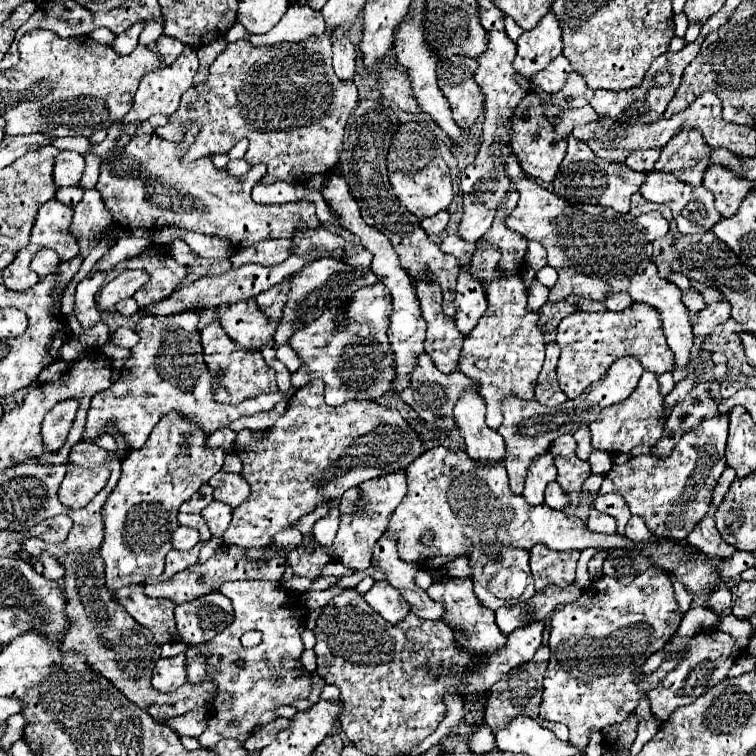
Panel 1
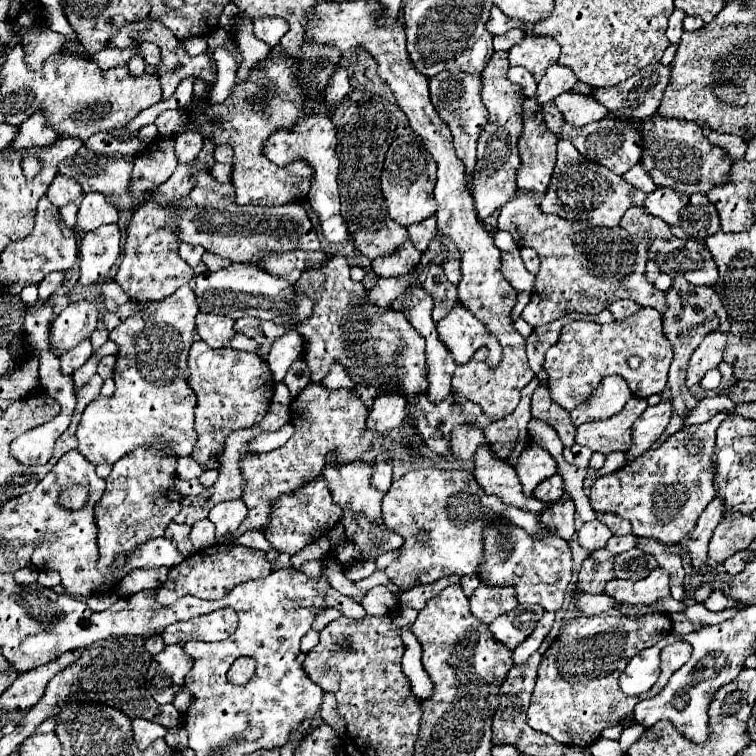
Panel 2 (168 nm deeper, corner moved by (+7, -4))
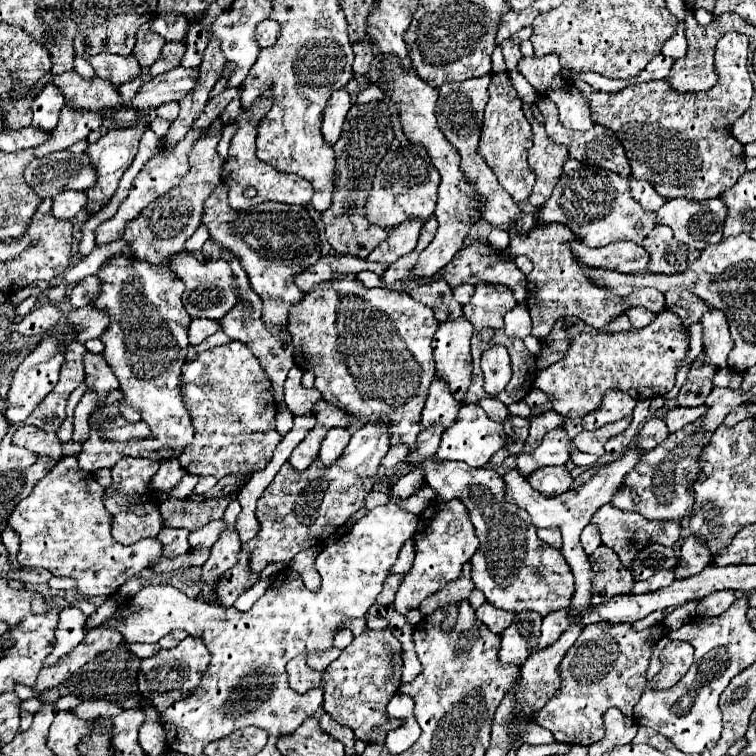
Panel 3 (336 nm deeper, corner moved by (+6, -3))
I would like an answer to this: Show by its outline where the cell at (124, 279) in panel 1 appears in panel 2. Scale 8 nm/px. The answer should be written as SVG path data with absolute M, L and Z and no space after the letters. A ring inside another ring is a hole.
M80 301L68 305L50 327L50 351L60 357L64 351L88 339L98 323L98 305L94 301Z

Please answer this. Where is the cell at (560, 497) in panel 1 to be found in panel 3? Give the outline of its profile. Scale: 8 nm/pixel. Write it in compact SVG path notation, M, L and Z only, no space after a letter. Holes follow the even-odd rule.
M545 466L527 478L529 484L543 496L557 496L571 488L573 476L565 466Z

